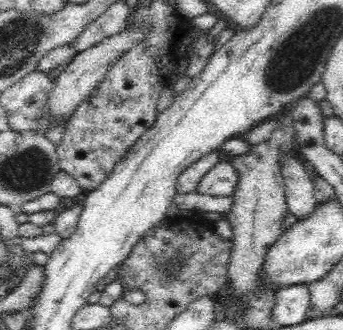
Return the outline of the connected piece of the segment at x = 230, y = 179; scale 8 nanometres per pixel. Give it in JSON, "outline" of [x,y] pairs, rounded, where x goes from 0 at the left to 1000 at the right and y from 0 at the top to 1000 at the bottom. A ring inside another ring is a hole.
{"outline":[[[641,491],[586,542],[574,582],[606,597],[650,591],[676,594],[697,555],[697,527],[668,494]]]}

